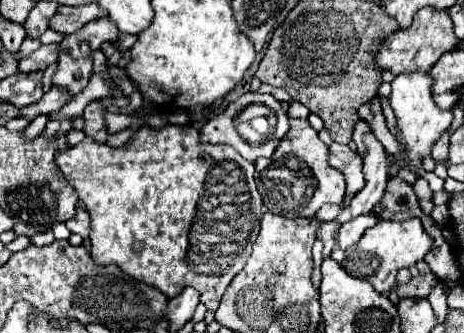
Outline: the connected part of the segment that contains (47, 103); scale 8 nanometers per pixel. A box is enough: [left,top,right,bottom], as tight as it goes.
[19,87,71,121]

